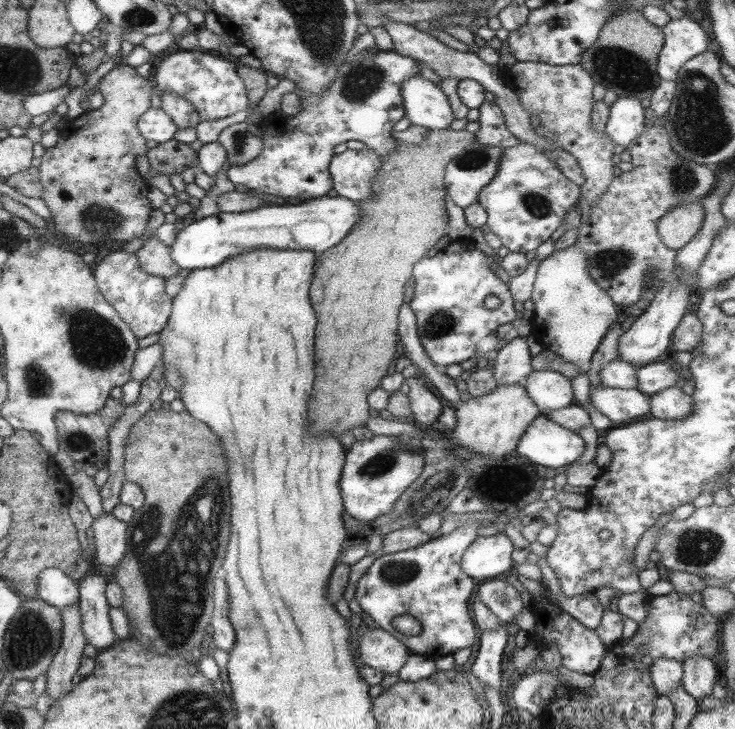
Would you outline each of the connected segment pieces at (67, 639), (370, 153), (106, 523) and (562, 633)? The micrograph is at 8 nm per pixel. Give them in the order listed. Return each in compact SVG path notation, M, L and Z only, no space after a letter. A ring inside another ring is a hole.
M78 604L65 606L60 611L61 640L49 668L45 672L45 691L49 703L62 698L72 690L71 680L75 676L83 655L86 640L81 632L81 614Z
M345 149L333 155L328 164L331 188L341 198L365 201L371 196L371 183L380 166L379 156L371 149Z
M101 512L97 518L93 518L90 527L93 534L92 557L104 570L112 568L125 552L126 523L115 519L111 513Z
M541 585L539 595L531 596L530 611L534 616L535 627L532 632L527 632L528 642L534 641L541 648L555 644L561 656L560 666L564 666L571 672L591 675L599 668L606 646L599 640L599 636L593 629L586 628L567 612L557 608L555 595L551 594L545 586Z

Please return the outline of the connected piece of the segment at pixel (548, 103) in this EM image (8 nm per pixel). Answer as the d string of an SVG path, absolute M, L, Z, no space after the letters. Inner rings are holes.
M516 62L509 68L506 84L517 94L519 104L528 116L539 118L539 124L555 136L559 147L577 160L585 178L580 186L580 194L587 203L593 203L605 192L614 177L611 150L615 143L604 130L591 132L589 116L594 103L591 99L594 84L589 73L579 64L551 66L543 62Z

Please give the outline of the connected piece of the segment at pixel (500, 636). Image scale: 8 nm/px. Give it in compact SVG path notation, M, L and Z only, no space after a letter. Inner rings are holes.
M497 624L491 632L481 632L477 655L471 664L470 674L478 682L487 684L493 692L499 691L501 685L501 654L507 646L506 624Z

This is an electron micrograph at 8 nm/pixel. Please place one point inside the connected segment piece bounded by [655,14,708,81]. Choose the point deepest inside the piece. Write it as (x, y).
(682, 38)

